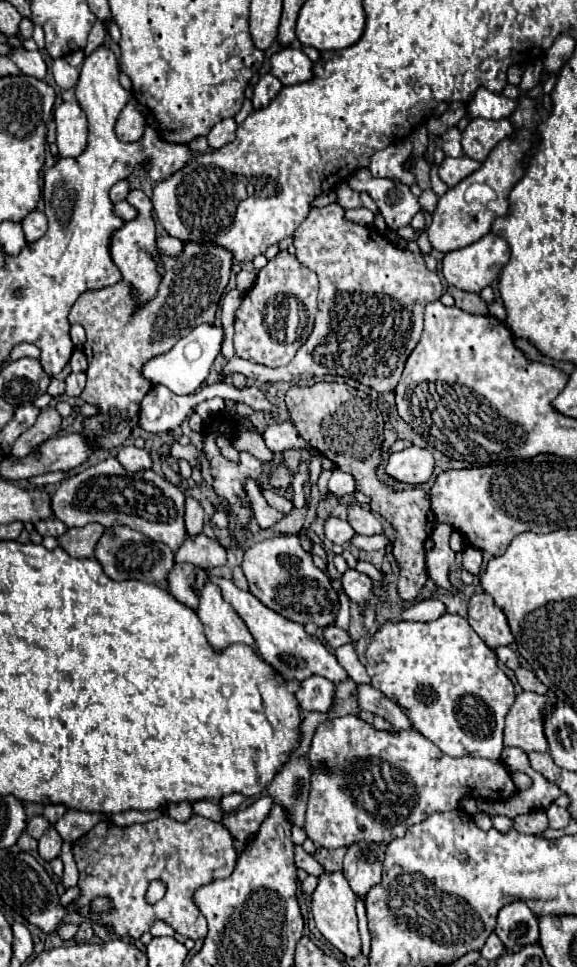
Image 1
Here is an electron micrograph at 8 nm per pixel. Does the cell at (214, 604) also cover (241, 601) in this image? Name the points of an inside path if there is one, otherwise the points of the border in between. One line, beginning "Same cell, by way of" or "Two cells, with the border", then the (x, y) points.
Two cells, with the border (197, 591), (209, 580), (216, 582), (221, 587), (223, 598), (235, 608), (235, 612), (243, 619), (249, 632), (253, 635), (256, 649)

